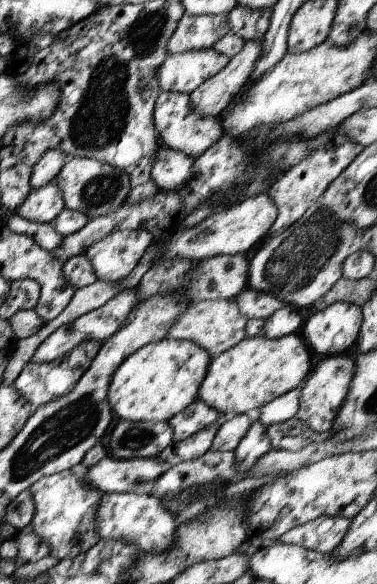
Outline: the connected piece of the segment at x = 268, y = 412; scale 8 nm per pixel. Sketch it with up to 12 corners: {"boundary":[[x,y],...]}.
{"boundary":[[301,386],[275,398],[255,416],[265,426],[295,417]]}

